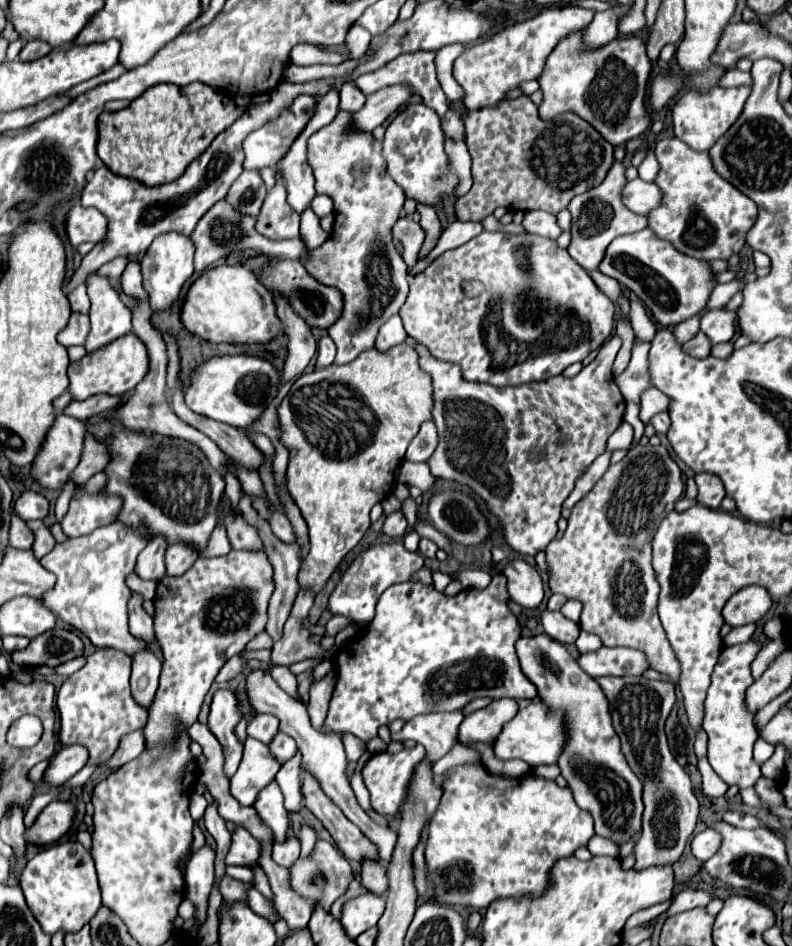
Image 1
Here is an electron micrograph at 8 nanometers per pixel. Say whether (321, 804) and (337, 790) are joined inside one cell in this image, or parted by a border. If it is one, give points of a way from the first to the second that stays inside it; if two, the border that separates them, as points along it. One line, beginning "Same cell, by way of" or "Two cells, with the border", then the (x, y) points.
Two cells, with the border (302, 774), (311, 774), (320, 783), (322, 790), (334, 801), (334, 804), (367, 837)

